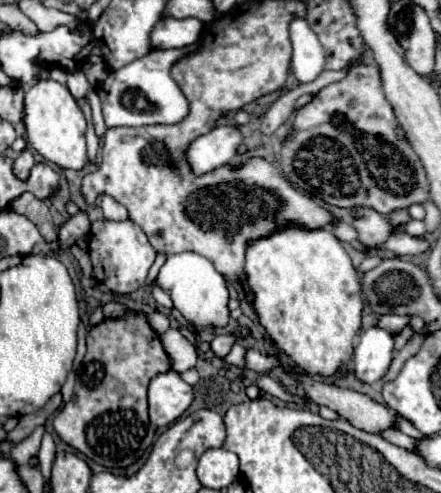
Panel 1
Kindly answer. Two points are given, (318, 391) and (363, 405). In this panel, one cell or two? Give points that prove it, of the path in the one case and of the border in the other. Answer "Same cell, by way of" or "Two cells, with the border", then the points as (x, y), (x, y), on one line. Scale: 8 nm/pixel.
Same cell, by way of (341, 399)

